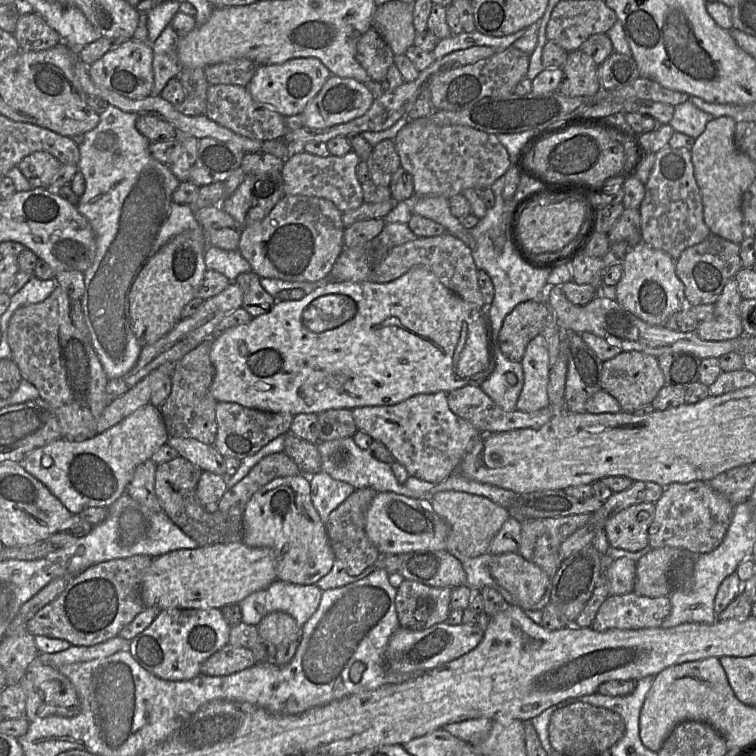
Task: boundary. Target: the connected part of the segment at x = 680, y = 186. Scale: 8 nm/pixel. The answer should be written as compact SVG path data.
M667 145L655 153L655 163L645 184L645 196L639 211L642 242L668 253L674 260L683 250L711 235L703 218L702 197L694 176L690 150Z

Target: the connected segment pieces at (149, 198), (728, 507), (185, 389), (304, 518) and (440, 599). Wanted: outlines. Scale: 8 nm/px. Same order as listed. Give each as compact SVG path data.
M108 105L99 115L98 125L84 134L83 143L78 146L78 172L85 179L85 191L79 197L76 209L90 223L97 248L92 265L84 272L81 305L91 344L108 379L128 373L136 364L142 350L142 344L132 331L129 315L128 293L137 275L171 238L186 230L200 227L188 204L177 204L172 200L172 194L181 181L171 172L169 166L151 156L150 142L135 127L139 116Z
M692 481L685 484L670 484L664 488L662 496L655 503L654 518L648 529L648 545L652 549L678 548L688 556L710 553L722 543L730 525L734 507L723 495L713 490L708 482Z
M213 338L200 343L176 363L171 377L172 388L169 396L158 407L169 437L190 438L207 445L213 445L217 433L217 401L211 393L215 368L210 359Z
M301 473L297 476L280 477L264 485L247 503L242 521L244 525L243 543L252 548L268 548L272 551L277 580L298 585L312 585L331 571L336 558L329 543L325 524L322 523L313 506L307 475Z
M404 579L397 588L395 607L400 627L423 630L446 622L452 587L432 587Z

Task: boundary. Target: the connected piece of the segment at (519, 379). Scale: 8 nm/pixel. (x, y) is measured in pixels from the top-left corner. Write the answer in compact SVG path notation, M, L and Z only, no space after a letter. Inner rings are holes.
M493 346L493 358L493 371L480 388L504 411L514 411L524 383L523 367L507 359L499 346Z

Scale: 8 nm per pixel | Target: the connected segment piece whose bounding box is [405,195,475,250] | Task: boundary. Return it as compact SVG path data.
M416 197L409 200L412 215L418 214L441 224L446 232L462 240L471 250L475 248L475 240L471 232L464 228L460 220L450 212L449 199L444 197Z

